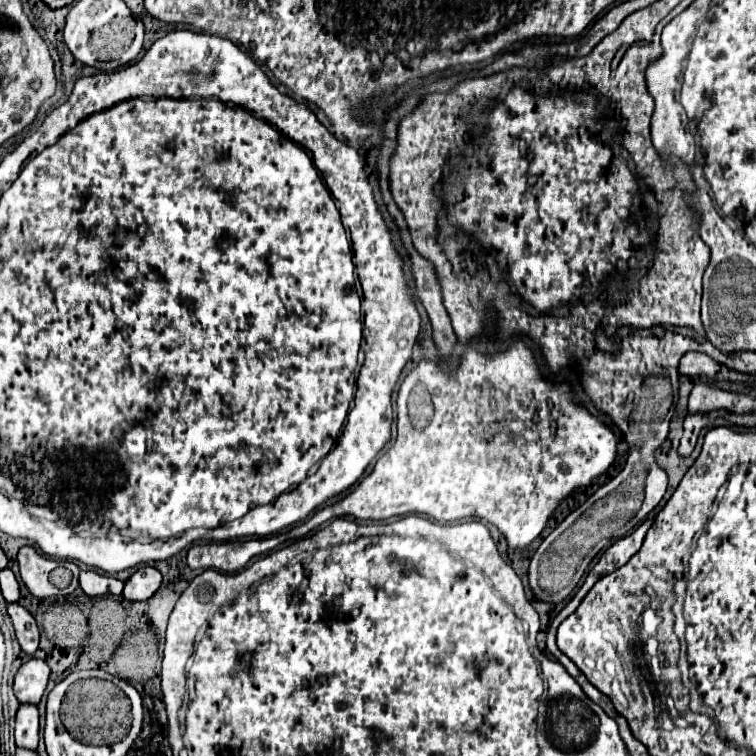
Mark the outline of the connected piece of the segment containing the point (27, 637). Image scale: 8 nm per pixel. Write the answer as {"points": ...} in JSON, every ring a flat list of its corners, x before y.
{"points":[[10,603,8,605,8,615,14,623,16,639,22,647,22,651,28,653,28,655,34,655,36,649,38,649,38,637,40,637,34,617,20,603]]}

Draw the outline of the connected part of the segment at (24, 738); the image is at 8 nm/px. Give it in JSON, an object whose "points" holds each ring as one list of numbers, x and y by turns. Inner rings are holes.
{"points":[[20,705,16,713,16,745,20,749,30,749,36,751,38,747,38,707,36,705]]}

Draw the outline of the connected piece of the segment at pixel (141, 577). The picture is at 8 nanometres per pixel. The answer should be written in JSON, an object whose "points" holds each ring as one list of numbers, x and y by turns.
{"points":[[154,567,138,569,128,581,122,591,122,597,128,601,148,601,160,587,162,575]]}

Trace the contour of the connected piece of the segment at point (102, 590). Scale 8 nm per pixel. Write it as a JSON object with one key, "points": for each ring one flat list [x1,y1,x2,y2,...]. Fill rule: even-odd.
{"points":[[82,571,80,573,80,587,90,597,100,597,108,593,108,575,102,575,98,571]]}

